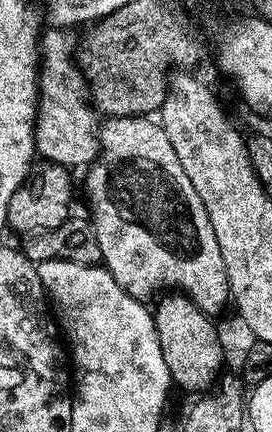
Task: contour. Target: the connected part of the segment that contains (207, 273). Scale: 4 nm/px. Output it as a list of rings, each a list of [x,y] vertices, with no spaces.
[[[116,116],[107,119],[105,123],[101,125],[98,134],[98,147],[100,149],[100,155],[93,164],[89,165],[88,171],[90,172],[86,176],[86,196],[90,199],[90,213],[88,213],[89,219],[94,225],[96,230],[96,242],[100,242],[100,252],[102,254],[101,263],[112,274],[112,278],[116,278],[116,282],[123,288],[124,291],[130,296],[136,296],[139,298],[146,298],[149,292],[161,293],[163,290],[177,290],[181,295],[188,297],[194,305],[200,310],[204,310],[207,316],[214,318],[217,317],[217,312],[222,312],[231,303],[232,297],[230,294],[230,287],[228,286],[228,274],[224,270],[224,258],[220,258],[220,242],[216,242],[216,234],[212,234],[212,222],[208,218],[208,210],[204,210],[204,202],[200,202],[200,194],[196,194],[196,186],[192,186],[191,180],[188,178],[188,174],[184,174],[184,166],[180,166],[180,158],[176,158],[176,150],[172,150],[172,142],[168,142],[168,134],[162,129],[161,123],[157,119],[147,118],[145,116]]]

